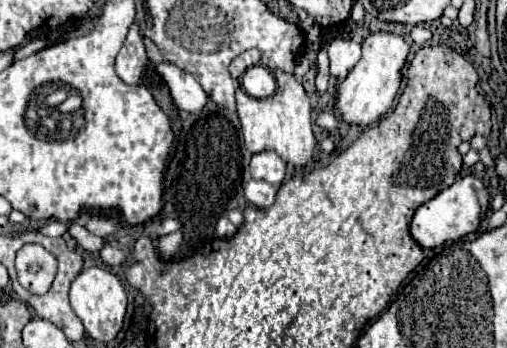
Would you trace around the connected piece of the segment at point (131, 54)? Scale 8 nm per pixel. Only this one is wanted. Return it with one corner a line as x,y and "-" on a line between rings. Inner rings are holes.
132,22
126,42
116,56
116,74
126,84
138,84
146,64
148,64
148,56
146,56
142,28
138,22

